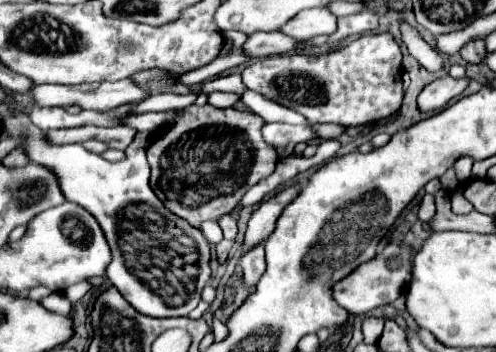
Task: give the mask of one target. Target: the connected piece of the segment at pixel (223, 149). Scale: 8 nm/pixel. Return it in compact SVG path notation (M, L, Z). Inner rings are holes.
M211 104L183 108L175 122L149 144L153 192L165 206L199 228L203 220L219 220L231 212L241 196L275 170L275 150L261 138L263 120L253 112L219 110ZM219 128L219 130L201 130Z

